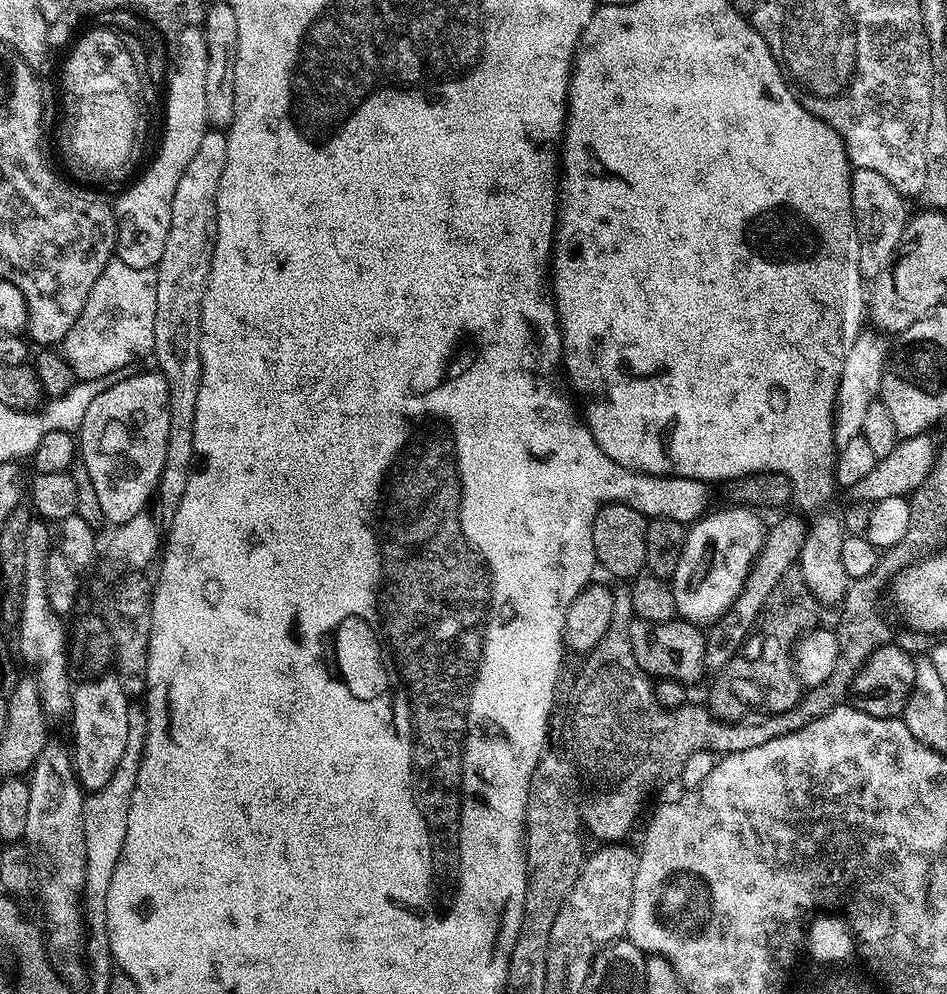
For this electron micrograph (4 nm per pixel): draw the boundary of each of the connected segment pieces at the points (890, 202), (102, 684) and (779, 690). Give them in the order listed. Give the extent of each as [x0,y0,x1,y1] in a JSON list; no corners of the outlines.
[[850,168,910,282],[70,675,130,792],[706,567,822,722]]

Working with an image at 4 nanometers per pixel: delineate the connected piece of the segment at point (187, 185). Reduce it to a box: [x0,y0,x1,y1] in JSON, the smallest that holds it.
[152,130,227,510]

